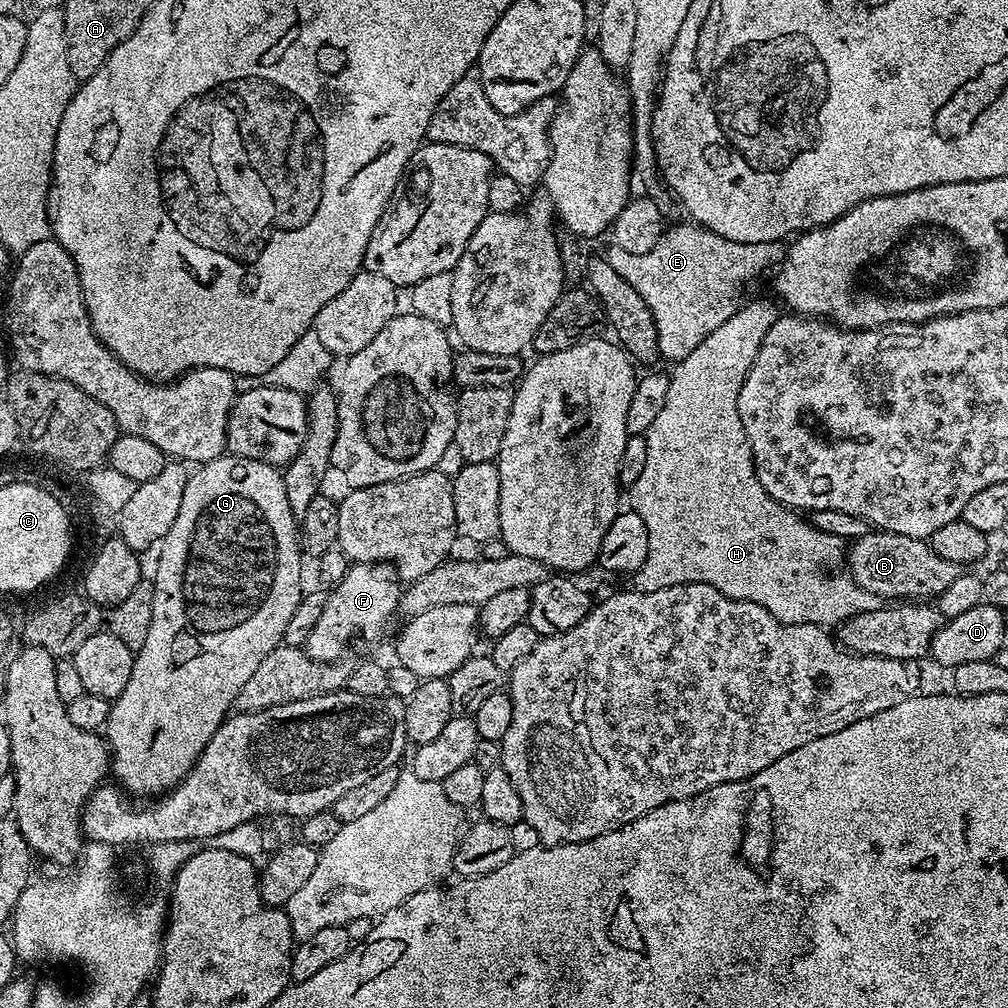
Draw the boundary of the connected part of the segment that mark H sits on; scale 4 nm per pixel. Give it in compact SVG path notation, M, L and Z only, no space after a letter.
M756 300L750 303L747 301L724 324L706 336L698 344L698 347L691 354L688 354L686 359L675 365L676 370L670 376L666 402L664 402L662 410L659 411L657 418L654 419L646 433L646 467L642 470L638 482L630 485L630 492L632 492L631 511L636 512L638 518L642 518L642 523L646 526L646 534L650 534L650 554L646 554L646 562L642 562L642 566L634 574L635 587L642 592L653 592L654 590L662 590L666 586L705 584L706 586L714 586L714 590L726 594L726 598L731 600L758 602L758 606L770 610L770 614L774 614L774 618L778 618L784 624L839 626L845 620L854 618L858 614L872 612L874 609L881 607L882 601L879 596L859 588L854 582L854 578L847 571L832 572L839 564L841 567L845 563L845 540L834 534L822 534L822 530L815 528L811 519L804 517L803 520L800 517L803 515L799 511L790 510L788 505L780 504L774 498L768 496L762 482L756 477L756 465L752 460L750 442L746 438L746 430L742 426L742 418L737 410L738 394L741 393L742 382L748 377L750 366L753 365L754 358L757 357L761 342L763 342L769 326L776 321L779 314L780 310L768 300Z

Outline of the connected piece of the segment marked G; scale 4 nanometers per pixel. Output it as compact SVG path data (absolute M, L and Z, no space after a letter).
M231 454L219 456L209 464L199 465L189 475L186 494L182 494L182 506L178 506L178 518L174 518L174 526L170 526L170 530L160 541L158 551L160 551L160 557L156 560L156 576L154 575L152 580L154 618L150 618L150 630L146 633L146 642L142 642L140 649L134 653L136 661L130 670L130 682L126 682L126 690L122 690L119 698L112 701L106 729L111 775L116 775L115 783L125 793L136 798L156 798L169 792L195 766L206 742L214 738L220 725L233 711L238 690L242 690L250 674L258 670L258 662L262 662L262 658L266 658L266 654L270 654L275 648L281 647L286 625L294 615L294 610L298 610L302 599L302 591L300 592L302 549L298 541L298 520L292 515L290 502L286 502L283 475L273 465Z

